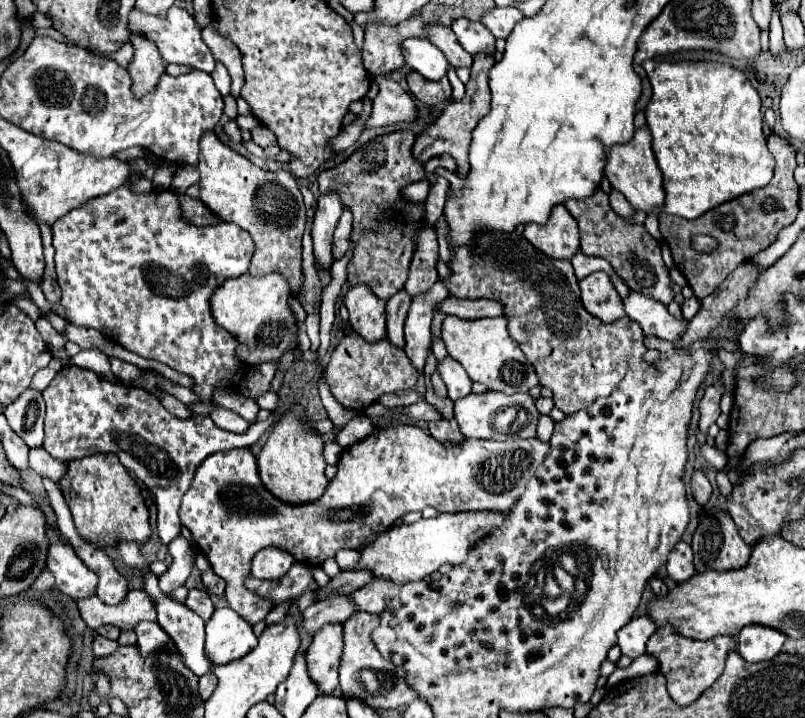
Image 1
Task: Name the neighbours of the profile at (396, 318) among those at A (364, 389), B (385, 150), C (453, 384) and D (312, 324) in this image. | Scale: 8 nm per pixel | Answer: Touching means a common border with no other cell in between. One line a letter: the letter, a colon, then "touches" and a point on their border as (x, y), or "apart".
A: touches (393, 343)
B: touches (394, 294)
C: apart
D: apart

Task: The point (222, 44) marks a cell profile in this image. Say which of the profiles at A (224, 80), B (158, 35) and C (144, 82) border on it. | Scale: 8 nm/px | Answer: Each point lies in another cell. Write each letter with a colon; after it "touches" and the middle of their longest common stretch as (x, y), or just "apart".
A: touches (228, 73)
B: touches (207, 46)
C: apart

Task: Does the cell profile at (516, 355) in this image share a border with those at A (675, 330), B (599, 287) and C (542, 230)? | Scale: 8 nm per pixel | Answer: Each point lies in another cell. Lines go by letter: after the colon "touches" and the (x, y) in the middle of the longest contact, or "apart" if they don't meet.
A: apart
B: apart
C: apart

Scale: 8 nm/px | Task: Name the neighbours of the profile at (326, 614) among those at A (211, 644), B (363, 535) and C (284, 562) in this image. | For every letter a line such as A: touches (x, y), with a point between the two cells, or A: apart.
A: apart
B: apart
C: apart

